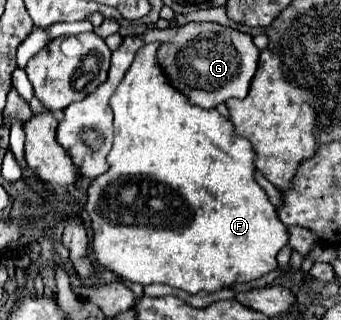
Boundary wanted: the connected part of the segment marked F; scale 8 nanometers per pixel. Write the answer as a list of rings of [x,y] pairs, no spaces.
[[[156,43],[144,45],[136,57],[134,63],[130,65],[130,69],[126,71],[124,79],[120,81],[118,89],[114,91],[114,97],[110,97],[110,107],[114,111],[114,145],[112,151],[108,153],[108,163],[110,163],[110,171],[106,175],[100,175],[100,179],[94,179],[90,189],[88,189],[88,205],[86,211],[90,215],[90,223],[92,223],[92,253],[98,259],[100,265],[104,265],[108,271],[116,273],[122,279],[128,279],[132,283],[140,283],[140,285],[152,285],[152,283],[166,283],[170,287],[182,289],[190,295],[196,295],[200,291],[206,293],[216,293],[224,287],[232,287],[236,283],[252,283],[254,279],[260,279],[264,273],[270,273],[276,269],[276,255],[288,245],[288,229],[284,227],[284,223],[280,223],[274,205],[268,201],[266,191],[256,183],[254,173],[256,173],[256,151],[252,151],[252,145],[248,143],[248,139],[240,139],[236,135],[232,135],[232,123],[224,117],[220,117],[220,113],[216,109],[202,109],[202,107],[194,107],[186,101],[186,97],[178,91],[174,91],[164,73],[158,67],[156,61]]]

